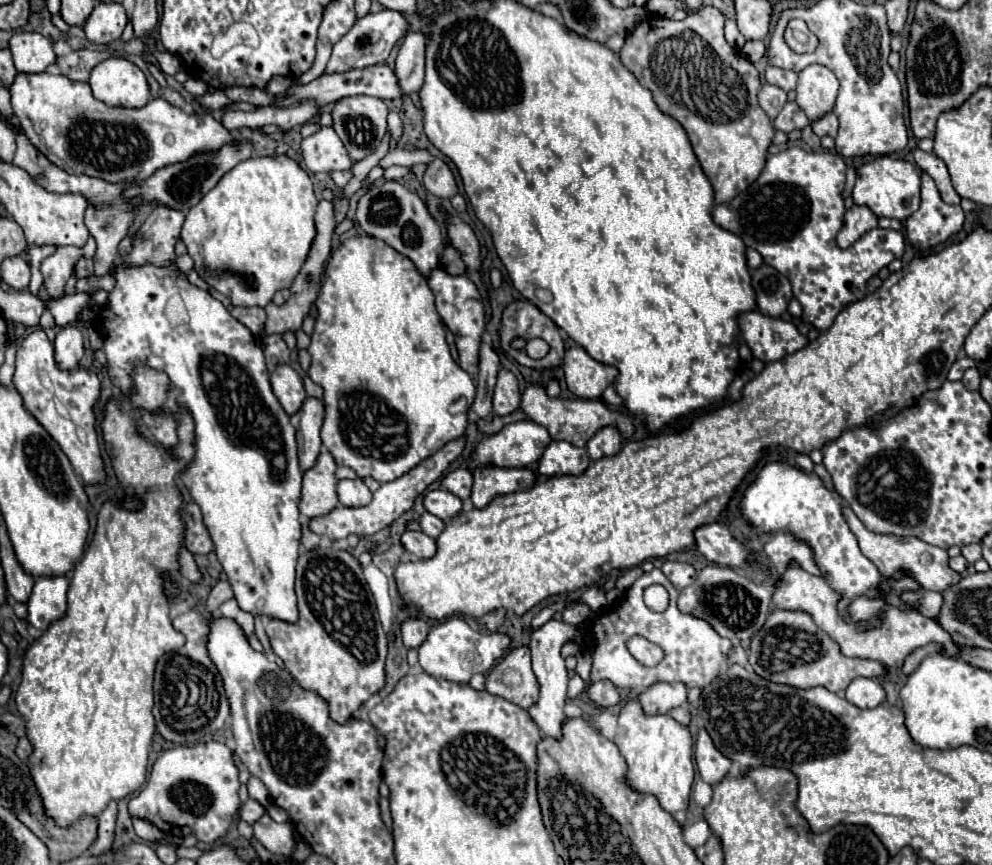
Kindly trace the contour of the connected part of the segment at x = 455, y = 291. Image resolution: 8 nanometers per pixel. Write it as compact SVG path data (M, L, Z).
M437 266L429 272L427 276L427 282L429 282L429 288L433 290L435 294L435 306L437 306L437 312L443 320L443 324L455 334L455 346L457 346L457 352L459 352L459 366L469 374L469 376L475 376L477 370L479 370L479 346L481 346L481 336L483 336L483 330L485 330L485 308L483 308L483 302L481 302L481 294L479 290L475 288L475 284L465 276L451 276L447 274L445 268Z

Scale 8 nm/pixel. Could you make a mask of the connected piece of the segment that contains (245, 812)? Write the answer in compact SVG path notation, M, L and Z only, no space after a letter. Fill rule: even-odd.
M247 800L245 804L243 804L243 808L241 808L241 820L245 820L245 822L249 822L249 824L253 824L257 818L261 818L265 814L265 808L257 802L257 800Z

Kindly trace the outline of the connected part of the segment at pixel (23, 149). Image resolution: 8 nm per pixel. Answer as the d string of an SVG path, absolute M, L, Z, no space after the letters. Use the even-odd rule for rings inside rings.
M17 132L17 152L15 152L13 164L27 170L33 178L39 178L43 174L43 170L37 164L37 150L27 142L23 132Z

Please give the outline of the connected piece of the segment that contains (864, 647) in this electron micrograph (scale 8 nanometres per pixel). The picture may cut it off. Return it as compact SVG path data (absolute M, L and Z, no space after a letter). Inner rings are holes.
M787 566L785 572L779 576L779 580L775 582L775 592L773 592L773 604L779 610L801 610L811 614L811 618L815 620L815 624L827 634L831 636L831 640L835 640L839 644L841 654L845 656L857 656L857 658L869 658L869 660L877 660L881 664L885 664L887 668L901 668L905 658L921 648L927 646L931 642L941 644L943 656L957 656L961 654L961 646L953 642L953 638L935 622L925 618L923 614L919 614L917 610L899 610L893 606L883 604L881 600L871 600L871 598L857 598L851 606L849 606L849 614L853 622L845 622L837 610L835 610L835 602L839 600L839 594L835 594L827 582L823 582L821 576L813 576L809 572L805 572L801 566ZM877 614L883 614L883 624L879 628L871 628L865 632L857 630L857 622L859 620L867 620L873 618Z

